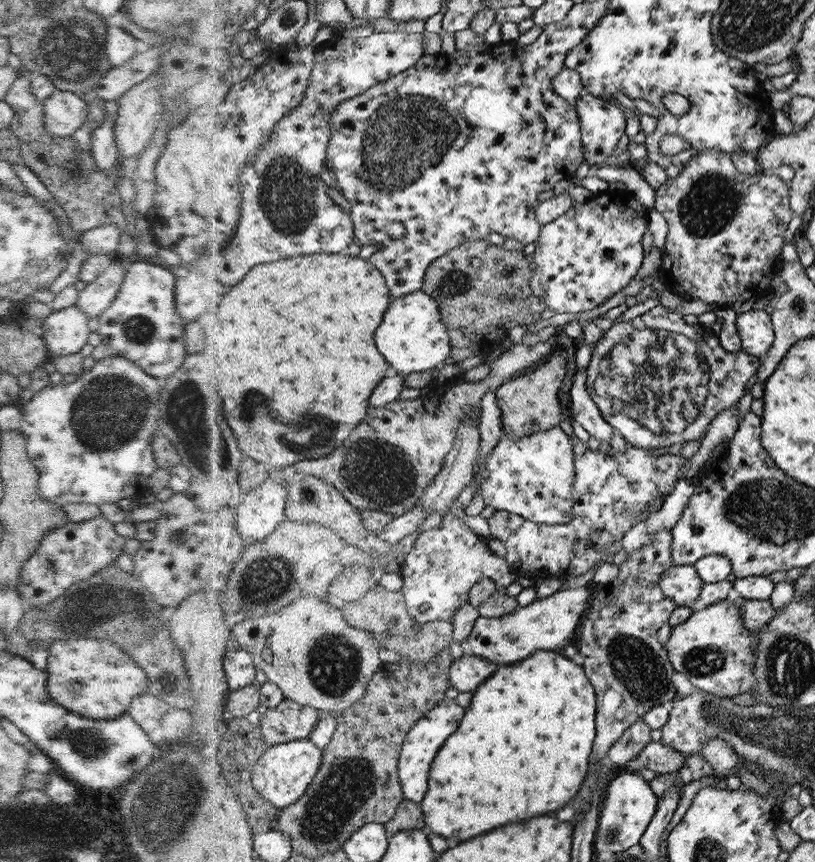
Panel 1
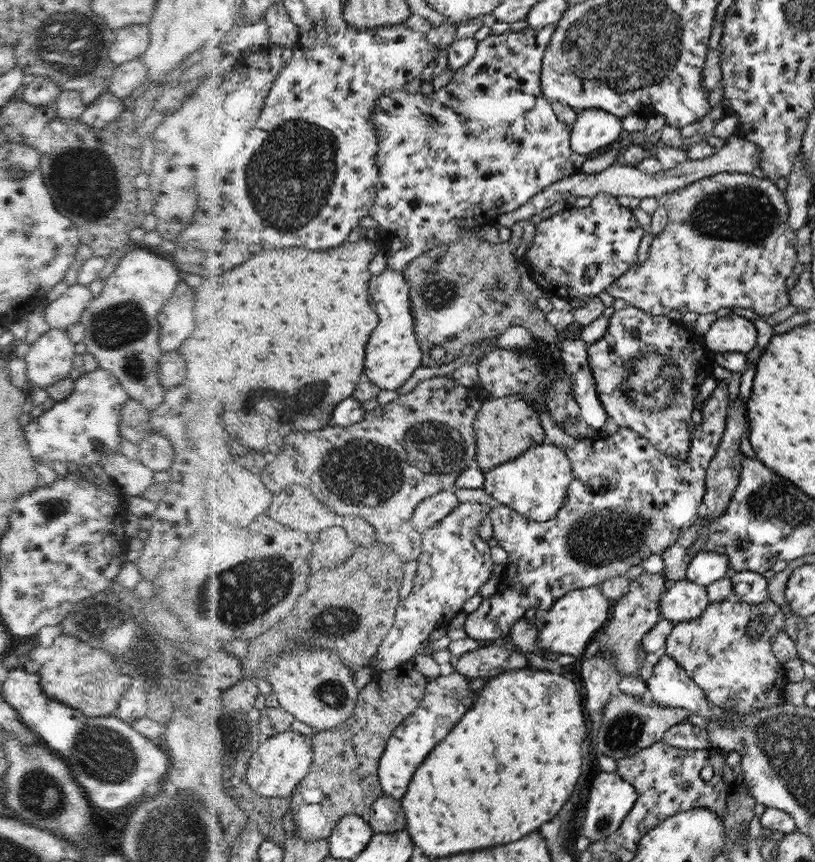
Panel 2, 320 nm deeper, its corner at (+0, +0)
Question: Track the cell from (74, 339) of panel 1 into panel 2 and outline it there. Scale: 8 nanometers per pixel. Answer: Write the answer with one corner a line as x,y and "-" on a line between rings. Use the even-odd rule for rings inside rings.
49,328
23,357
27,362
28,387
46,389
66,379
74,369
75,355
75,344
66,329

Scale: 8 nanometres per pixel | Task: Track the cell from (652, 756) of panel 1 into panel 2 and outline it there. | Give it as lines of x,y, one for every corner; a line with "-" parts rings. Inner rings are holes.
689,722
671,726
664,733
664,741
670,746
688,750
702,750
712,748
711,738
706,730

